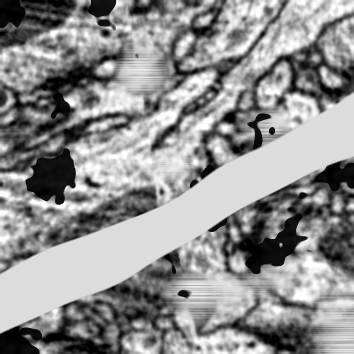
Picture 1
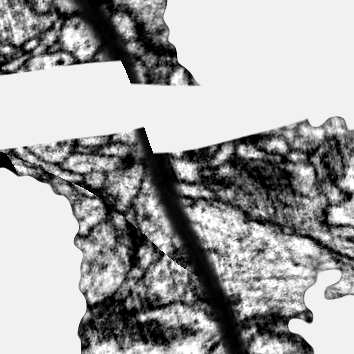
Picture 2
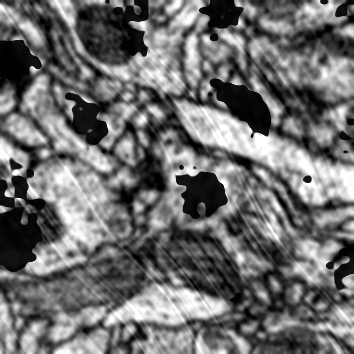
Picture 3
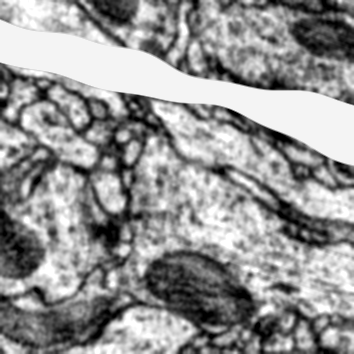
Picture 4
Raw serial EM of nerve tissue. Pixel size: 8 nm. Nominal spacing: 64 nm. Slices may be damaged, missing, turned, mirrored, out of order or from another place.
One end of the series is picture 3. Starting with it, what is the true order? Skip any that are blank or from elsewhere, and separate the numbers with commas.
3, 4, 1, 2

